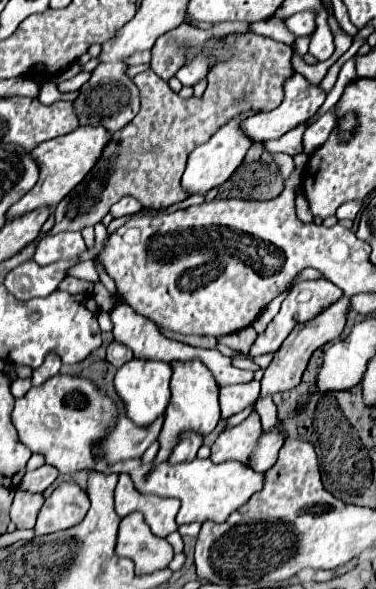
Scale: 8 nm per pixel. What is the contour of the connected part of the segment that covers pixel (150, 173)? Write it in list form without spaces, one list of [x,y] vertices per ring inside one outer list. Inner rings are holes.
[[[251,31],[225,35],[223,43],[231,51],[231,59],[219,61],[209,69],[209,85],[201,97],[191,95],[189,99],[181,99],[179,93],[171,91],[169,83],[163,81],[159,75],[155,75],[153,69],[143,71],[143,75],[135,75],[133,81],[141,91],[141,111],[131,123],[127,123],[123,129],[111,135],[111,141],[103,149],[99,161],[89,171],[89,175],[55,207],[55,225],[49,231],[51,235],[57,235],[61,231],[83,231],[85,227],[95,225],[109,213],[111,205],[117,203],[123,195],[133,195],[135,199],[141,201],[141,205],[155,209],[183,201],[187,195],[183,195],[181,189],[181,175],[185,171],[189,153],[197,145],[207,143],[215,135],[215,131],[219,131],[227,121],[235,119],[237,115],[251,111],[271,111],[283,101],[283,83],[293,73],[291,67],[293,49],[289,45]]]

